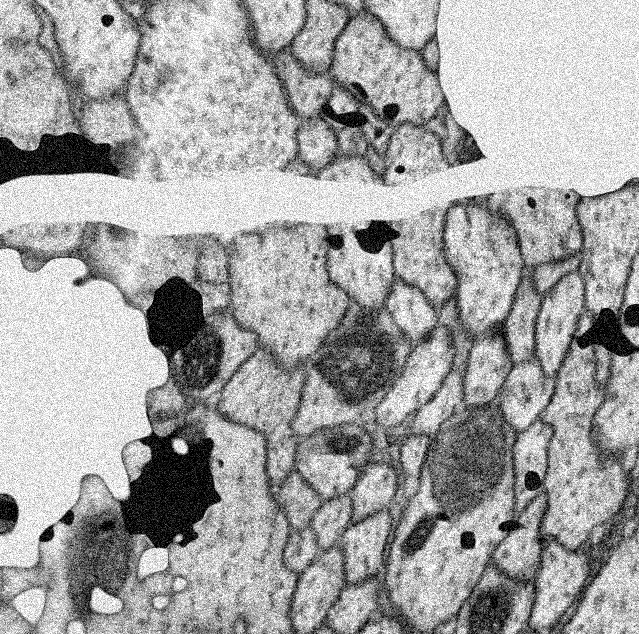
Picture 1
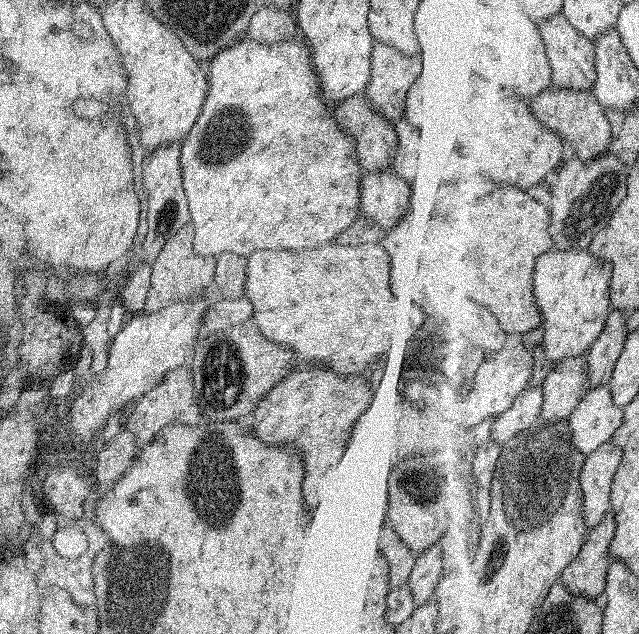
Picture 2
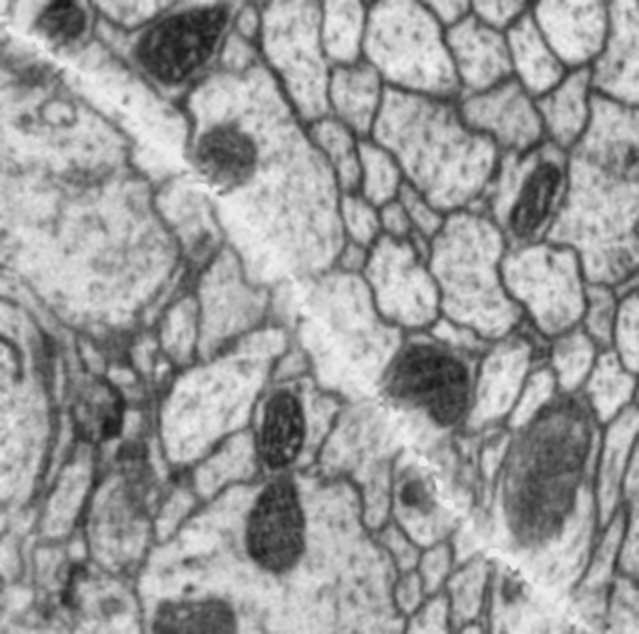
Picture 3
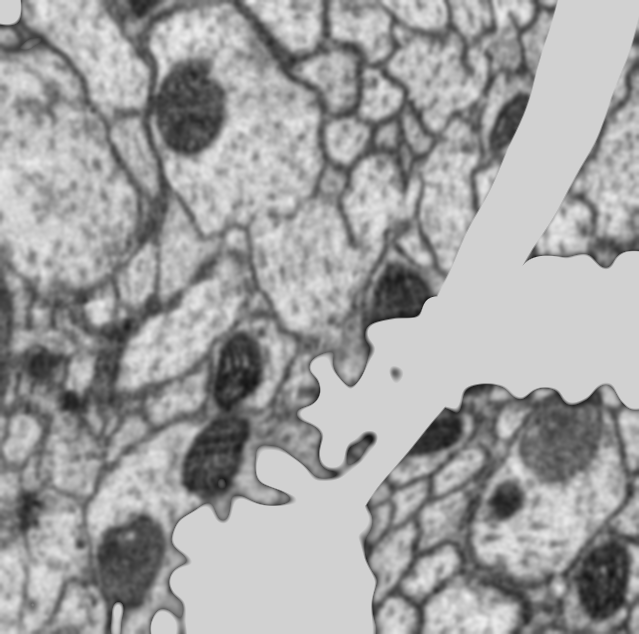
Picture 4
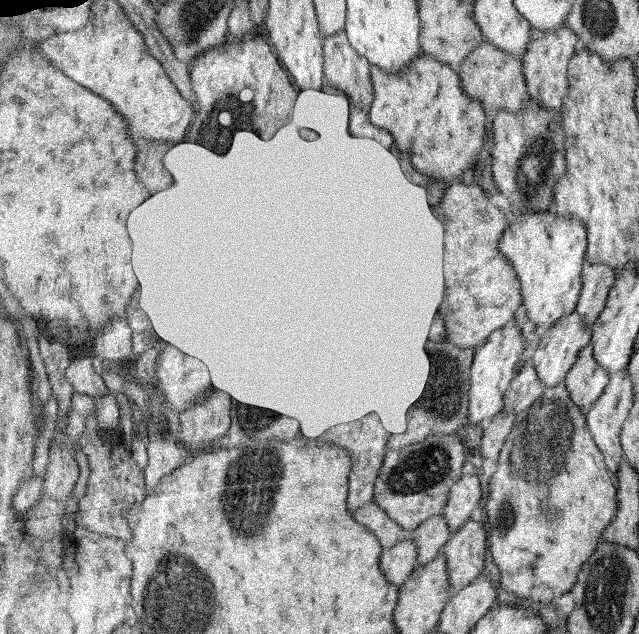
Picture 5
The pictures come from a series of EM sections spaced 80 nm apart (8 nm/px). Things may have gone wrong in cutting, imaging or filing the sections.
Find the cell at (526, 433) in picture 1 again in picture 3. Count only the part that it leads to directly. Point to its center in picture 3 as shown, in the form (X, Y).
(620, 439)

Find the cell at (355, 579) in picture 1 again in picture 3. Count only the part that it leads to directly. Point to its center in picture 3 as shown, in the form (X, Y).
(467, 589)

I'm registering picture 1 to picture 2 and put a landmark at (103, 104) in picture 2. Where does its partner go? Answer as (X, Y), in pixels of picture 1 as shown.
(33, 38)

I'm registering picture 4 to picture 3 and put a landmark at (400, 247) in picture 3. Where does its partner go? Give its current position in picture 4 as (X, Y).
(383, 173)

